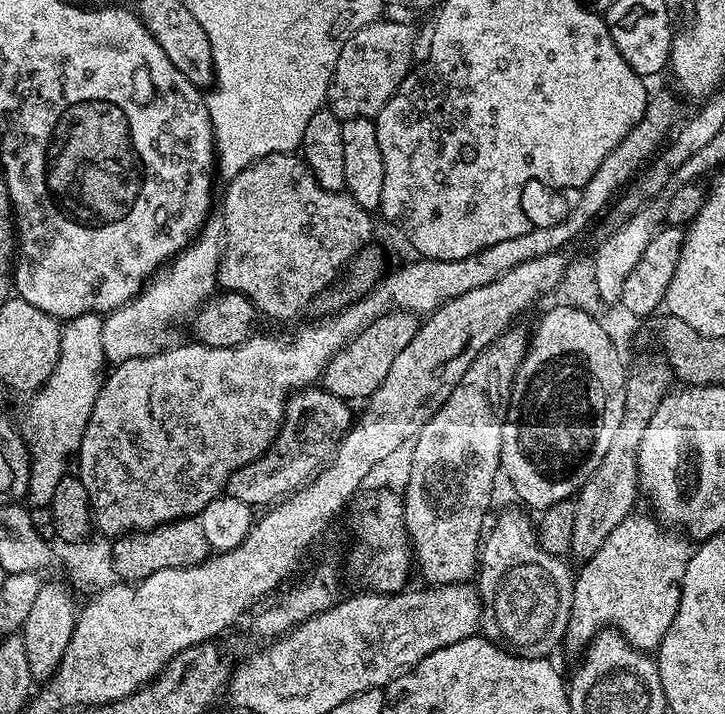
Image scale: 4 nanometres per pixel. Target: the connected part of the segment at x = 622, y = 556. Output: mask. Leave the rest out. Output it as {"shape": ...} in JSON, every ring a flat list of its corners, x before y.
{"shape":[[640,511,629,512,627,518,608,535,606,542,602,542,599,550,588,560,583,561,581,568,584,569,575,573,570,618,564,635,565,649,569,648,570,651,579,653,591,644,597,632,605,626,611,626,635,648,641,652,651,653,659,648,666,630,670,630,670,622,674,622,674,614,678,614,680,591,690,555,689,541,671,536,676,534,665,530,659,519,653,518,647,511,646,513]]}

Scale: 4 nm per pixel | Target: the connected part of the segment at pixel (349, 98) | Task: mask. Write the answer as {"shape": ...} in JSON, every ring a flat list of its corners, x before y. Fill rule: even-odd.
{"shape":[[381,18,362,26,362,30,354,33,346,46,342,46,342,54,338,54,328,87,326,107,341,122,363,116,375,118,414,67,412,51,416,48,415,30,400,20,388,19]]}

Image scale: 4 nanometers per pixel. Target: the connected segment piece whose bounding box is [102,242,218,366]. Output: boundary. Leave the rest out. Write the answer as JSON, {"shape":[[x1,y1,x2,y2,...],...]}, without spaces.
{"shape":[[193,243,171,261,165,269,156,273,144,291,128,304,115,308,103,317,102,345,109,365,115,366,130,358,146,358,169,347,168,328,179,320,187,321,200,305,217,291,217,245]]}

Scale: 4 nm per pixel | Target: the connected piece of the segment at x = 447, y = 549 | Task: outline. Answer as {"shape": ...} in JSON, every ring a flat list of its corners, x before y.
{"shape":[[513,326,503,332,494,343,478,354,478,358,474,358,474,362,470,362,470,370,462,374,450,398,446,398,446,402,442,402,426,426,422,426,411,445,412,465,408,468,408,485,402,488,404,531,408,533,415,571,420,571,424,579,421,581,425,585,462,584,471,581,477,571,478,553,486,532,484,519,492,504,492,487,496,484,496,475,499,477,502,472,502,426,508,413,508,399,530,343,529,333,519,327]]}

